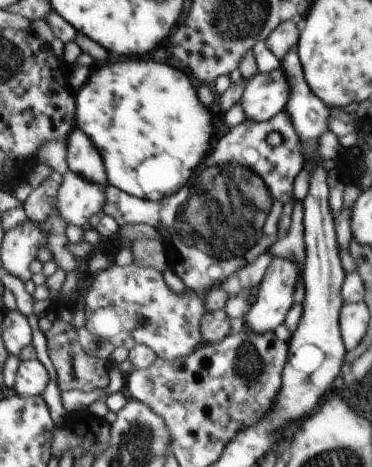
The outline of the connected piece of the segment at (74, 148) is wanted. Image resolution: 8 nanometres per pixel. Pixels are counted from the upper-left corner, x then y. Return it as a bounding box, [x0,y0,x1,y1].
[66,128,107,184]

